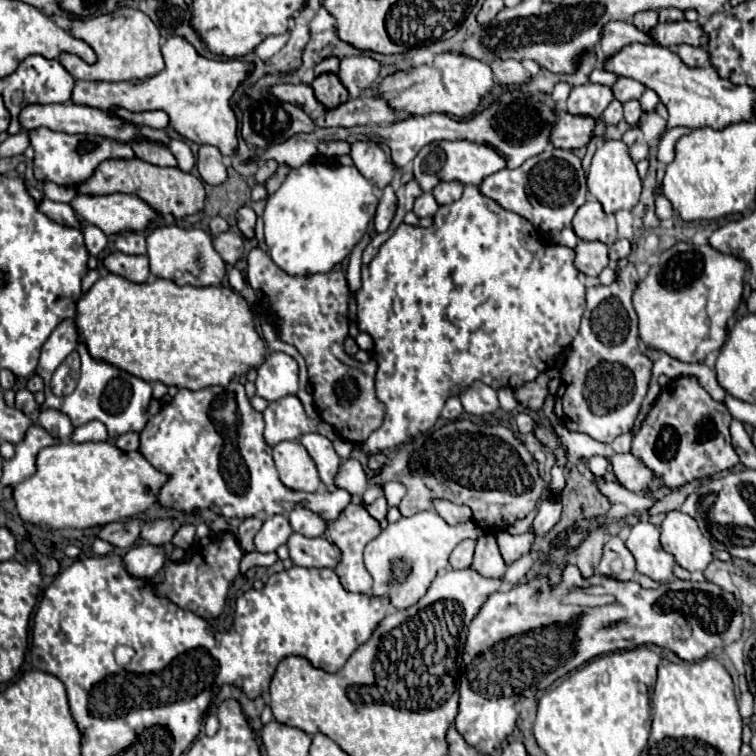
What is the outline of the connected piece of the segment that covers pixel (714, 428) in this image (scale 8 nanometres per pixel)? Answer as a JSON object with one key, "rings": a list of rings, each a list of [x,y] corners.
{"rings":[[[680,376],[662,388],[652,410],[642,422],[640,432],[632,440],[632,452],[670,488],[684,486],[706,476],[718,476],[734,470],[738,464],[728,432],[730,420],[732,416],[728,408],[714,402],[696,378]]]}

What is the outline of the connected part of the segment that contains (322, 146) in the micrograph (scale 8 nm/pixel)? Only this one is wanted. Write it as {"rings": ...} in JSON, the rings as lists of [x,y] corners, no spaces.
{"rings":[[[332,140],[332,142],[320,142],[318,144],[318,152],[322,156],[342,156],[342,154],[350,154],[350,144],[344,140]]]}

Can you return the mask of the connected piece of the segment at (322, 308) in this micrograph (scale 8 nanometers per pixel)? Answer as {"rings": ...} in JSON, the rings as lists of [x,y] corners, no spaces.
{"rings":[[[252,248],[248,254],[248,284],[260,298],[264,312],[278,320],[278,338],[296,350],[306,360],[308,378],[314,388],[314,404],[322,420],[326,420],[344,440],[364,442],[384,422],[384,404],[374,394],[376,362],[362,364],[350,358],[342,344],[348,336],[348,284],[340,270],[314,276],[290,276],[280,270],[262,248]]]}

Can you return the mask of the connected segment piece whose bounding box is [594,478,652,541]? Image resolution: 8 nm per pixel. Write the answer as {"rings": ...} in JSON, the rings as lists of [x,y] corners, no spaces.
{"rings":[[[594,478],[594,484],[598,486],[598,490],[611,503],[609,518],[620,517],[624,519],[625,525],[623,525],[619,537],[623,541],[626,541],[631,527],[637,522],[637,517],[634,517],[634,513],[642,513],[646,508],[650,508],[652,506],[652,500],[648,496],[644,496],[644,494],[642,496],[640,494],[634,494],[634,492],[626,490],[624,486],[620,486],[618,482],[612,482],[612,480],[606,480],[606,478]]]}

